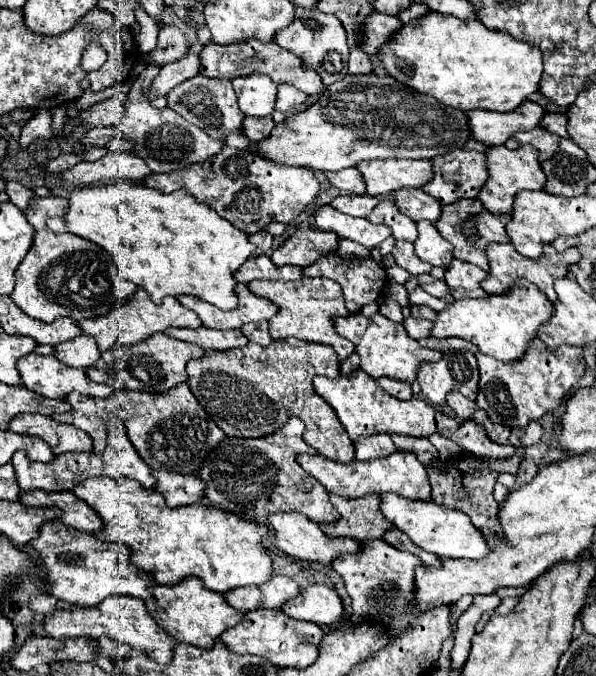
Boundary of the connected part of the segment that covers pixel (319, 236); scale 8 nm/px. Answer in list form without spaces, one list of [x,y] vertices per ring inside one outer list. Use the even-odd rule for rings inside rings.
[[[309,219],[301,222],[298,231],[270,255],[276,267],[282,265],[308,267],[310,263],[318,261],[322,255],[328,255],[330,251],[338,251],[338,235],[312,229],[309,224]]]

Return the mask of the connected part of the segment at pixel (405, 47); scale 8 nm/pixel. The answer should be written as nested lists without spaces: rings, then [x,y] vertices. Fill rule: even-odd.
[[[438,11],[428,13],[426,17],[412,21],[394,35],[394,39],[382,51],[382,65],[388,75],[400,83],[432,95],[444,105],[454,109],[488,109],[488,111],[514,111],[518,103],[524,103],[532,93],[538,91],[542,77],[542,51],[532,43],[522,43],[502,31],[488,29],[478,19],[454,19],[452,15],[438,15]]]

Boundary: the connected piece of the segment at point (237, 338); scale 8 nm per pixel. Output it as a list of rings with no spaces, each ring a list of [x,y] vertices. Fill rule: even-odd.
[[[208,327],[200,329],[168,329],[166,335],[174,339],[182,339],[186,343],[200,345],[204,349],[216,349],[216,351],[226,351],[234,347],[244,347],[248,339],[240,329],[228,329],[228,331],[216,331]]]

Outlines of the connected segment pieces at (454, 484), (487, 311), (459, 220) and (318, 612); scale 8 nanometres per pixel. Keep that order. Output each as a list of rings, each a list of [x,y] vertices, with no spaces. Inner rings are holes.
[[[518,449],[514,457],[504,459],[504,461],[484,459],[486,465],[474,461],[474,465],[470,467],[470,463],[464,461],[464,459],[452,461],[446,467],[446,473],[442,473],[442,475],[434,473],[428,467],[430,485],[432,485],[432,501],[436,501],[438,505],[446,505],[446,507],[454,507],[454,509],[464,511],[478,529],[490,529],[490,531],[494,531],[494,495],[492,495],[492,489],[496,485],[496,475],[500,471],[506,471],[506,473],[514,473],[516,475],[518,465],[520,465],[522,459],[524,459],[524,449]]]
[[[518,283],[508,295],[490,295],[486,299],[462,299],[450,303],[444,311],[438,313],[432,337],[462,337],[466,341],[472,341],[480,349],[480,353],[510,363],[526,355],[530,339],[538,337],[538,327],[550,321],[552,307],[554,303],[546,295],[542,295],[542,291],[532,287],[532,283],[522,287]]]
[[[458,199],[450,205],[442,207],[442,217],[434,223],[438,231],[442,233],[444,239],[454,243],[456,251],[454,255],[462,261],[474,263],[482,267],[484,271],[490,271],[488,257],[486,257],[486,247],[492,243],[508,243],[510,237],[506,235],[506,223],[510,221],[510,215],[492,215],[478,203],[478,199]]]
[[[312,585],[302,589],[298,597],[282,605],[282,611],[292,619],[312,621],[316,625],[336,625],[344,619],[342,599],[326,585]]]

